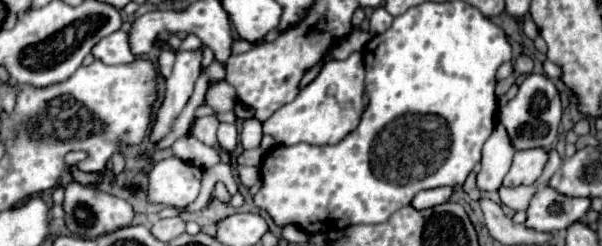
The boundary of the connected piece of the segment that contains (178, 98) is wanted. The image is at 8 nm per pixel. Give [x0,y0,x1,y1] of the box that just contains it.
[150,46,204,142]

